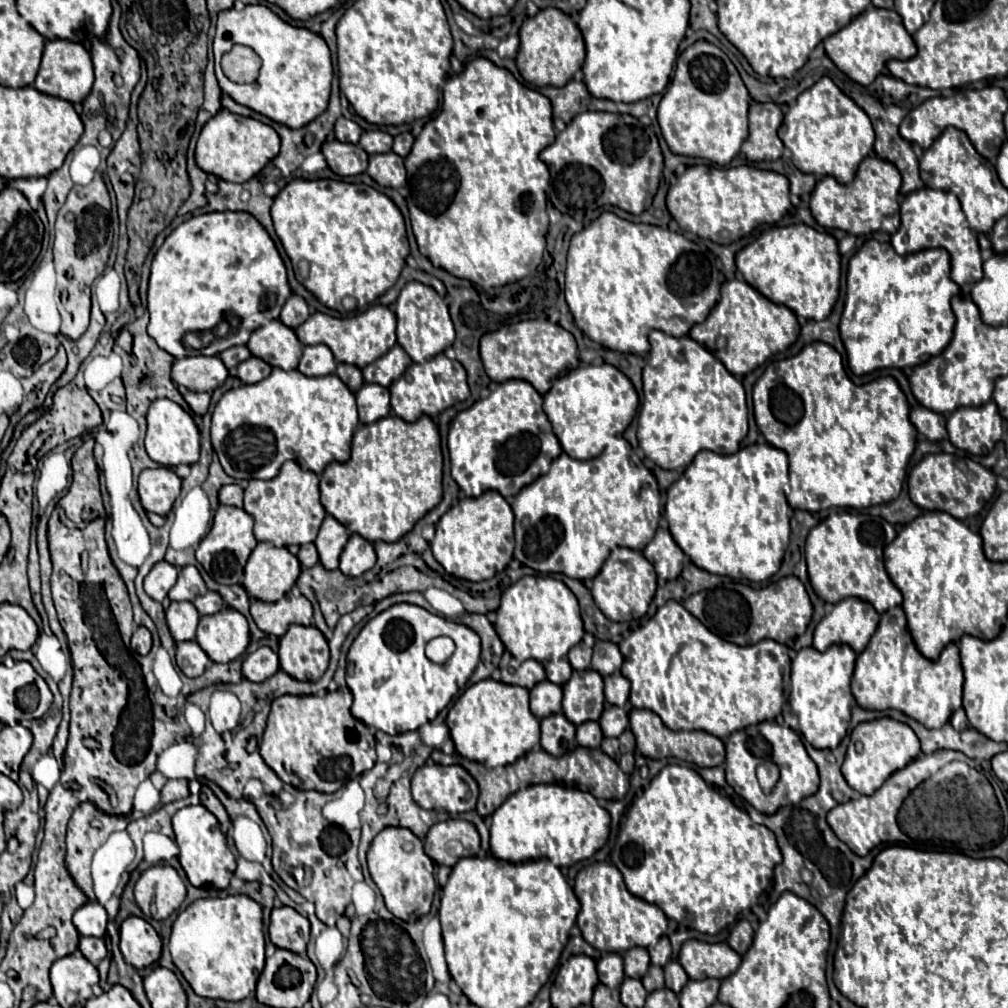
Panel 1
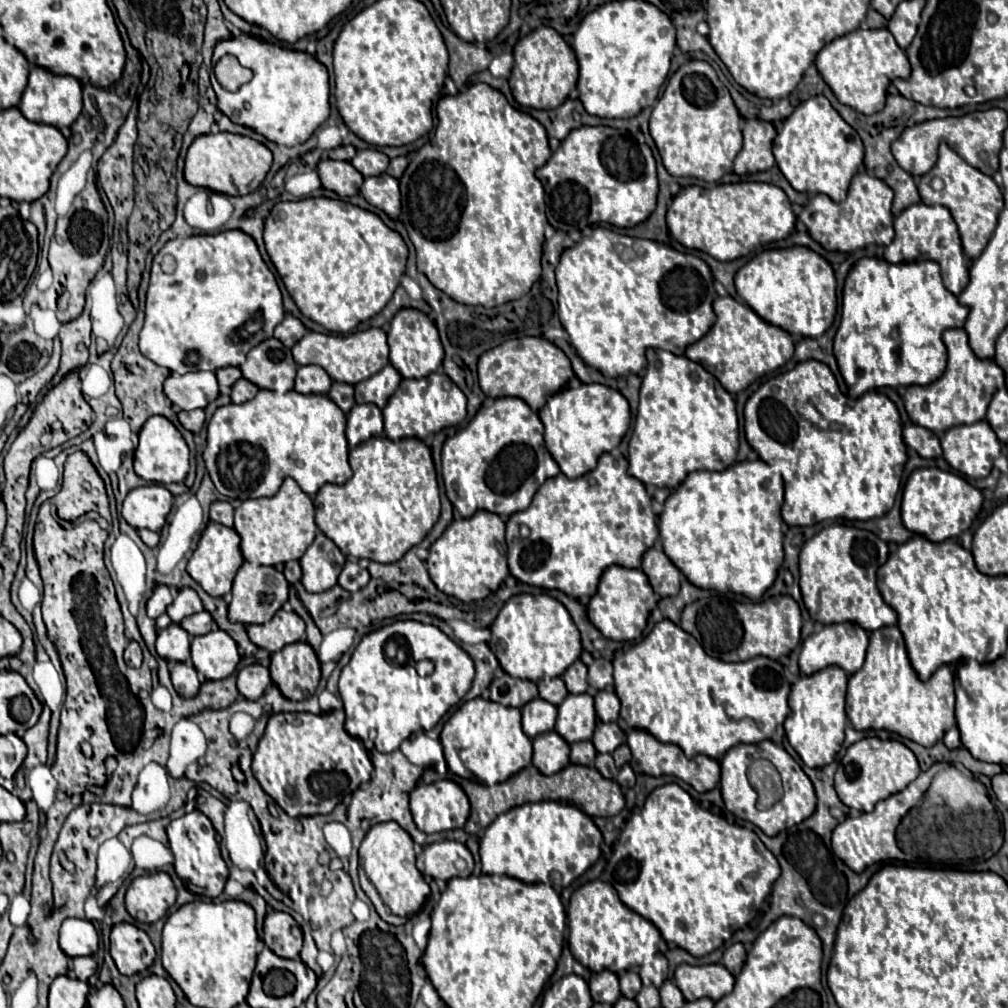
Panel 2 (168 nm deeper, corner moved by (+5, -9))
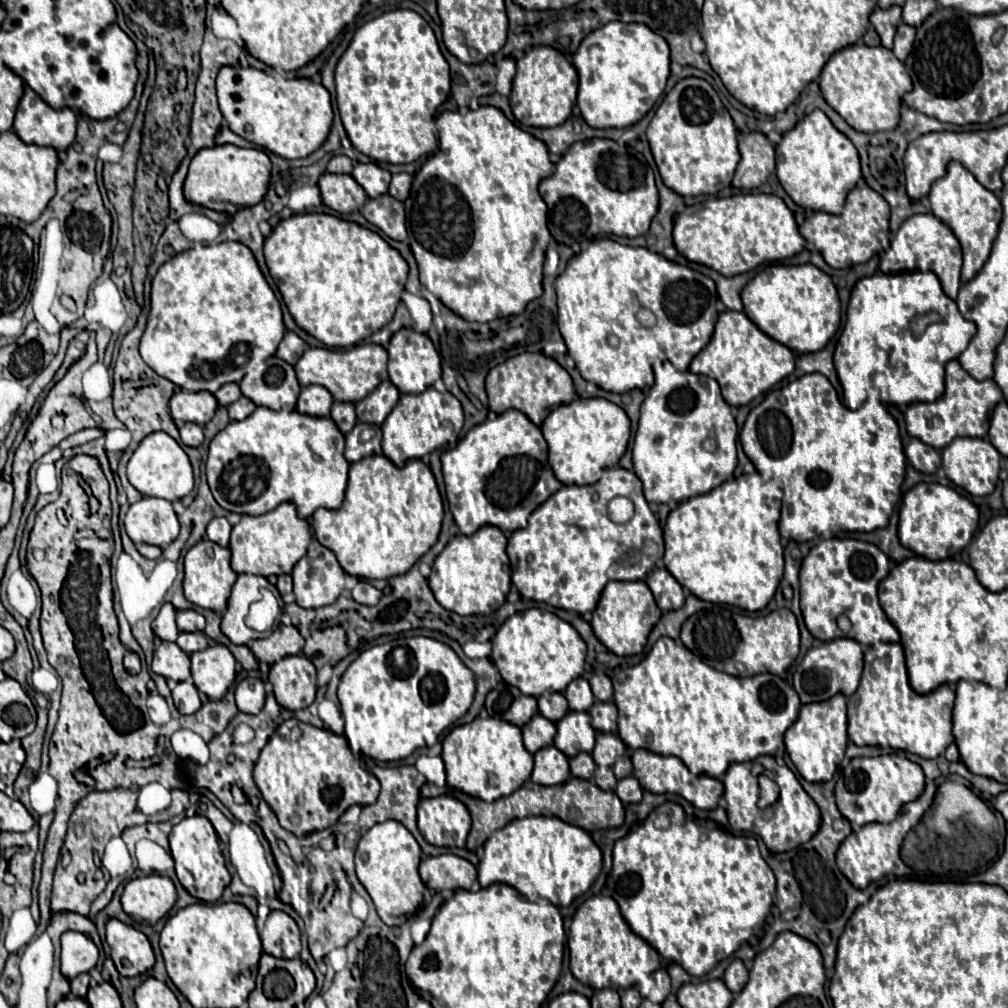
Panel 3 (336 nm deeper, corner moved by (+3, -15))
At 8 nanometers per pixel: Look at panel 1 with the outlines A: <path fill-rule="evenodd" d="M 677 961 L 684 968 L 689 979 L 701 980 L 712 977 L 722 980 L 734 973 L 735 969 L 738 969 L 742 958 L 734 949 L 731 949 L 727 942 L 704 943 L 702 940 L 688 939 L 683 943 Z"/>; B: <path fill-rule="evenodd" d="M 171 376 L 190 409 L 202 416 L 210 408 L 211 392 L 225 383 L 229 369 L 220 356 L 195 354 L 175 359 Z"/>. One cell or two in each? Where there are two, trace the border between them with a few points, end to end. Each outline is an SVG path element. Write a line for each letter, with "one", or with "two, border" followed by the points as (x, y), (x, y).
A: one
B: two, border (178, 387), (182, 385), (195, 391), (210, 392)

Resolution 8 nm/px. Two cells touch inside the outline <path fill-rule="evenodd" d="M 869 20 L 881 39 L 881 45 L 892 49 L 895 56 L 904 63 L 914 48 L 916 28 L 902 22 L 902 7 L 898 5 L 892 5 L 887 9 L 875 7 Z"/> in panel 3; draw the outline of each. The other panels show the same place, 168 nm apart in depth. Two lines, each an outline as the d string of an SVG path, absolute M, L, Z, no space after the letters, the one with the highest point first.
M892 5L887 9L875 7L869 20L881 39L881 45L893 49L896 28L902 23L902 7L898 5Z
M905 22L899 24L896 28L892 50L901 62L904 63L912 52L914 42L916 42L916 28L914 28L914 25L905 24Z

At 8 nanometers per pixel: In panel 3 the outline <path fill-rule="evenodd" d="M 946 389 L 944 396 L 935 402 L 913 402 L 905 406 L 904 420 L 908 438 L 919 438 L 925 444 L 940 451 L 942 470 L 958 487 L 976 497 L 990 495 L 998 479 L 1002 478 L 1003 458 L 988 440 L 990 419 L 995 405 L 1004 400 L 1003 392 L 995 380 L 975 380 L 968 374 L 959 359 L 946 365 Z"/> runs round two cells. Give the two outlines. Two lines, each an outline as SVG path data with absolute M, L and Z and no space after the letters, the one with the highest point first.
M959 359L947 362L945 381L944 396L935 402L913 402L905 406L903 413L908 438L919 438L938 451L958 437L987 438L995 405L1004 400L997 382L991 378L975 380L961 367Z
M958 437L940 450L942 470L958 487L965 489L969 494L976 497L990 495L998 479L1002 478L1003 458L997 448L991 444L988 438Z

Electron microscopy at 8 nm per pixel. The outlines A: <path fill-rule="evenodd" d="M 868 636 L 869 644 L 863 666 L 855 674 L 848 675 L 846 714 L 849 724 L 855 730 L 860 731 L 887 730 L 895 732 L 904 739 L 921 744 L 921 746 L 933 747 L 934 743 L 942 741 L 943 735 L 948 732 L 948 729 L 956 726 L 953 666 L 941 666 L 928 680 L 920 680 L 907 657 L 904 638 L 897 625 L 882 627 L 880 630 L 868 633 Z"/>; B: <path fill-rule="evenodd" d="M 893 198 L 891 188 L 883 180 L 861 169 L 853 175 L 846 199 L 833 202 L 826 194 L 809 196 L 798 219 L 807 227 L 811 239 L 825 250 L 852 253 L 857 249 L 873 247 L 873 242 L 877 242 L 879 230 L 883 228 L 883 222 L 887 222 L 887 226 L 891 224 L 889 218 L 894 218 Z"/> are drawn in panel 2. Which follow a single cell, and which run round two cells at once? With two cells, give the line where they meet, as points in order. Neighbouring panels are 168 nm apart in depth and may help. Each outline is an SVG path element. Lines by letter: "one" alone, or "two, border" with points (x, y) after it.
A: one
B: one

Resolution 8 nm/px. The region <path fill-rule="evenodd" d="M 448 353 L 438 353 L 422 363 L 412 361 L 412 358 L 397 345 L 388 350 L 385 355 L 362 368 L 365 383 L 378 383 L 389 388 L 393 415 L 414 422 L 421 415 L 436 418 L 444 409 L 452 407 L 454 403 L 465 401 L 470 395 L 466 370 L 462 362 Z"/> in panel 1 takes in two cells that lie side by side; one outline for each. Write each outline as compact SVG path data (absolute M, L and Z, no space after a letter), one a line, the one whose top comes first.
M396 344L385 355L361 369L364 382L378 383L389 388L389 385L401 377L411 363L412 358Z
M442 352L422 363L411 363L402 376L389 385L393 415L409 422L416 421L421 415L436 418L444 409L465 401L471 395L462 362L454 356L448 359L447 355Z

